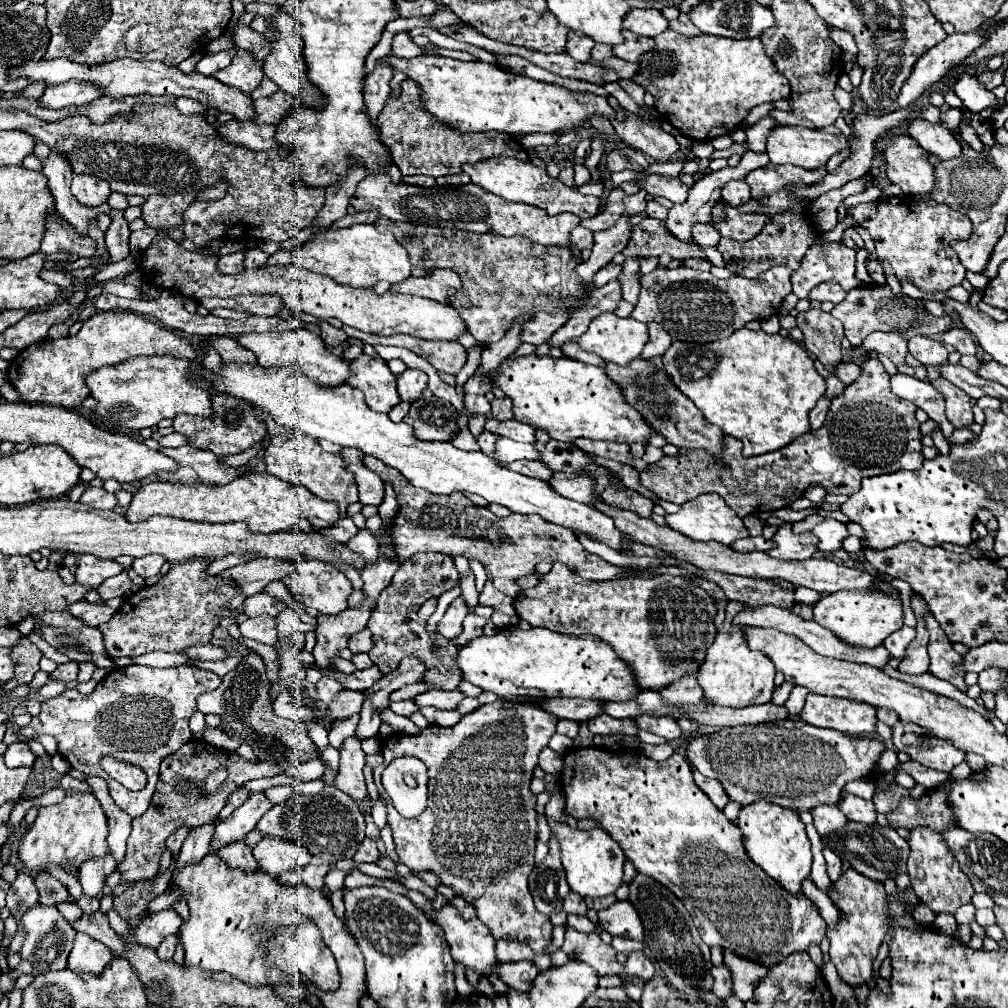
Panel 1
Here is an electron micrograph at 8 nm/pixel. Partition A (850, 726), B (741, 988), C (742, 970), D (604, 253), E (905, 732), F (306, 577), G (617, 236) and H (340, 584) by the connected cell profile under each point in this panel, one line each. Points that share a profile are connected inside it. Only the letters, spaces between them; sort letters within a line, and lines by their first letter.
A
B C
D G
E
F H

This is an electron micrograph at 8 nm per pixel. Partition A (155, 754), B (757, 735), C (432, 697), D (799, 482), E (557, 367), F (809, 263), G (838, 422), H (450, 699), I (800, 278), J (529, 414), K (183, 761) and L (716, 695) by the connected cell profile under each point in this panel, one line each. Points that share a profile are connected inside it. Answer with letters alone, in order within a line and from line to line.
A
B
C H
D G
E J
F I
K
L

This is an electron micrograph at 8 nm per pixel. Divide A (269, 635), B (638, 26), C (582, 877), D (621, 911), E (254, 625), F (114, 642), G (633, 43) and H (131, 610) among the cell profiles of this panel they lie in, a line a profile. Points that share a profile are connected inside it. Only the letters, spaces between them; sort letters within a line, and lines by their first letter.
A E
B
C
D
F H
G

